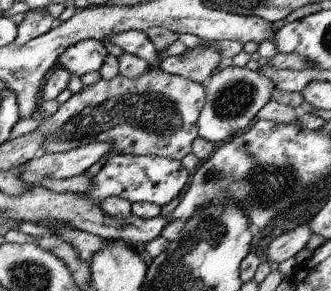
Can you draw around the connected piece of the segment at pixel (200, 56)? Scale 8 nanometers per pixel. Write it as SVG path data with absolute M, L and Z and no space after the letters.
M197 46L187 48L181 56L162 59L159 68L167 74L204 83L219 67L221 60L221 54L213 46Z

